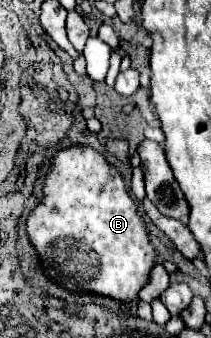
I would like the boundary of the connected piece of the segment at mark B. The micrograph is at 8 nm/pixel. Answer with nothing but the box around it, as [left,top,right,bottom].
[26,146,156,300]

